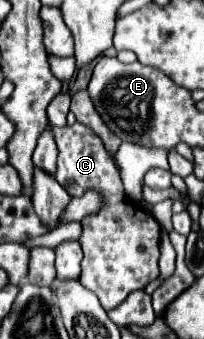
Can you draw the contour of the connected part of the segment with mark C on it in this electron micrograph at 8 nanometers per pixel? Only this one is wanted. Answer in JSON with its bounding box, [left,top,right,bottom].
[53,122,161,310]

